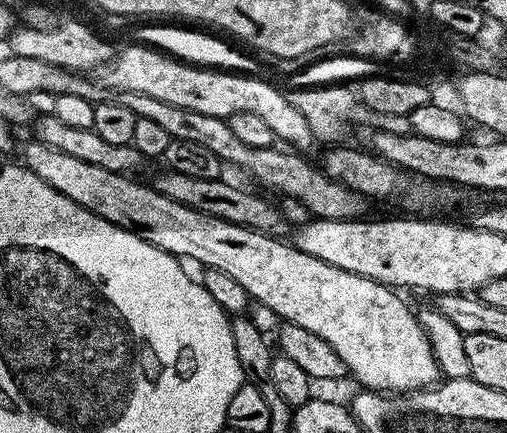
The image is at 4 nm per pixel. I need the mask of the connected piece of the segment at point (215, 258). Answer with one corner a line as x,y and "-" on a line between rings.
30,140
23,146
22,165
28,170
32,170
37,177
45,180
45,184
49,184
57,192
61,192
61,196
65,196
69,200
73,200
73,204
77,204
81,208
85,208
94,214
100,214
105,220
109,220
114,226
120,226
126,230
131,230
137,236
141,236
141,240
145,240
149,244
153,244
157,248
161,248
165,252
175,255
180,260
188,260
192,258
195,262
200,262
200,267
209,270
220,270
221,272
229,272
229,276
233,276
233,280
237,280
237,284
241,284
241,288
245,288
245,292
254,301
261,304
269,304
269,308
273,308
273,312
277,312
277,316
283,322
292,322
293,324
301,324
301,328
309,328
309,332
313,332
313,336
321,336
321,340
325,340
325,344
329,344
329,348
333,348
333,352
337,352
337,356
341,356
341,360
345,360
347,373
353,379
356,378
360,383
360,387
377,390
380,392
406,392
408,390
426,390
438,383
441,378
438,362
435,359
433,348
430,346
430,340
427,338
426,331
423,330
422,324
419,322
416,311
410,310
401,299
398,298
396,291
390,286
383,286
380,282
369,280
365,276
357,276
353,272
345,272
341,268
333,268
333,264
325,264
325,260
317,260
317,256
309,256
305,252
301,252
290,241
278,242
278,237
270,234
262,234
259,230
250,230
244,226
238,226
232,222
226,222
220,218
214,218
208,214
197,212
193,208
185,208
185,204
177,204
177,200
169,200
169,196
165,196
161,192
155,190
154,185
143,182
134,182
134,177
127,174
118,174
117,172
109,172
105,168
97,168
97,164
85,164
85,160
77,160
77,156
68,156
65,152
57,152
55,148
49,148
45,144
41,144
38,140

